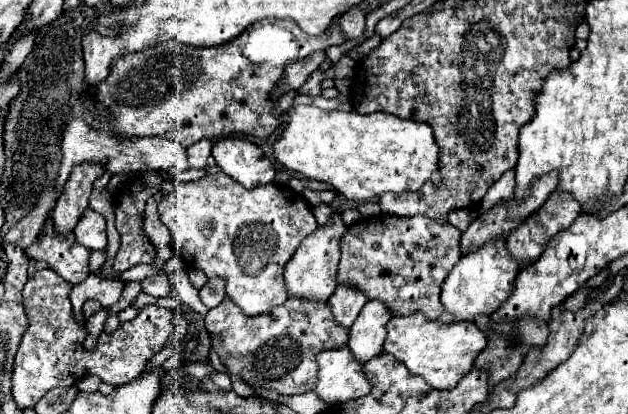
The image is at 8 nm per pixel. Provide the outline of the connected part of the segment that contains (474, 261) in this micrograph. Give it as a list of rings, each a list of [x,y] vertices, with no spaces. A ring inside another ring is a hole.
[[[495,238],[485,242],[475,252],[461,254],[459,262],[449,272],[441,288],[441,302],[447,312],[455,314],[455,320],[473,320],[477,314],[493,314],[515,288],[515,278],[519,274],[517,260],[507,252],[505,238]]]

